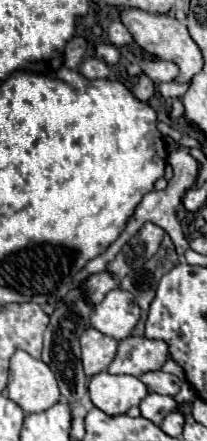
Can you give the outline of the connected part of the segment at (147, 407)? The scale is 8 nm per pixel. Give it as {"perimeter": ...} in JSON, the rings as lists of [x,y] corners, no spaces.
{"perimeter":[[[148,393],[140,403],[142,417],[148,419],[148,421],[154,421],[156,425],[160,425],[162,419],[164,419],[164,411],[162,409],[176,409],[176,401],[171,396]]]}

